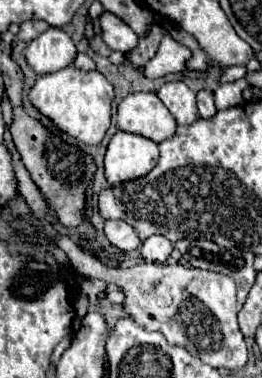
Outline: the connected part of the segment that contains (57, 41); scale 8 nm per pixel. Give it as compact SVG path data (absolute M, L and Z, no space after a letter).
M49 28L35 38L27 50L27 64L41 76L67 68L75 60L75 44L61 28Z

